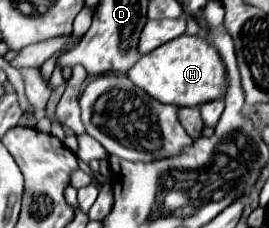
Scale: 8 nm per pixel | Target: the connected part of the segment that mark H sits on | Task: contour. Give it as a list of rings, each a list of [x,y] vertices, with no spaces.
[[[181,34],[179,38],[165,42],[153,52],[141,56],[131,68],[131,72],[127,72],[127,76],[151,98],[163,104],[199,106],[225,94],[225,68],[219,58],[219,52],[201,36]]]

